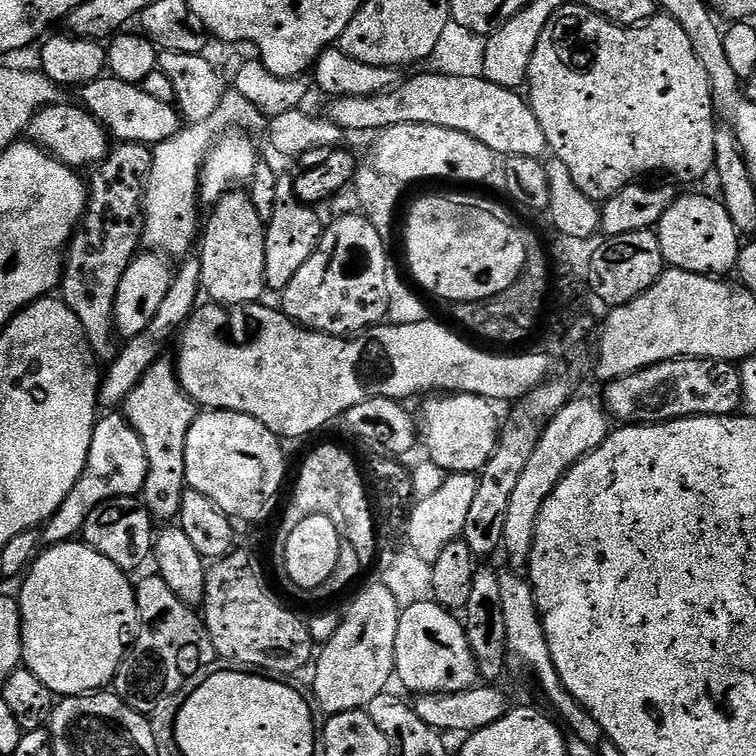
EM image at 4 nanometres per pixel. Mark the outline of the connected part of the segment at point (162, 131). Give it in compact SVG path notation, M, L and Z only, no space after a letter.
M103 76L81 87L79 101L87 112L121 143L155 146L180 132L182 117L175 105L160 102L146 94L139 85L122 82L113 76Z

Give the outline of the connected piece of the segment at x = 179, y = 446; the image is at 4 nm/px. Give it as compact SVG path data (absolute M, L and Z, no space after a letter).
M171 359L153 362L136 388L125 397L122 415L130 422L146 448L148 473L142 502L156 522L172 522L180 515L186 478L186 434L198 415L196 401L188 397L176 377L176 366Z

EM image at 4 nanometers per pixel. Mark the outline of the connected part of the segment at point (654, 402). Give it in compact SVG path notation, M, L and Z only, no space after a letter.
M667 360L646 366L621 380L613 380L602 395L602 403L611 419L624 426L634 424L665 424L667 420L685 420L691 416L731 416L741 411L744 387L740 368L730 360Z

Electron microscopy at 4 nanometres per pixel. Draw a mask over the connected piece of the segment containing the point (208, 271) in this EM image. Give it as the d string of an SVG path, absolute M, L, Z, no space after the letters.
M244 190L227 192L218 203L211 205L210 212L212 217L209 220L207 217L202 228L202 239L198 244L198 255L201 260L200 286L203 295L208 295L207 299L211 303L229 310L257 303L261 299L260 295L266 292L266 223L259 218L254 202Z

